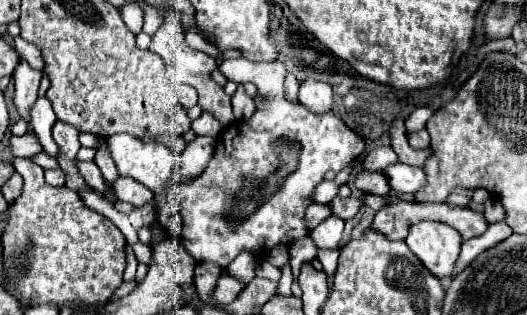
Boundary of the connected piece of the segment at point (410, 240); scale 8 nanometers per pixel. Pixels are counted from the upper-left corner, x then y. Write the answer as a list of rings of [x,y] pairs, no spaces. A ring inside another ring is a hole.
[[[423,220],[411,226],[405,242],[411,252],[427,266],[427,270],[439,278],[451,274],[461,250],[461,236],[457,230],[433,220]]]

